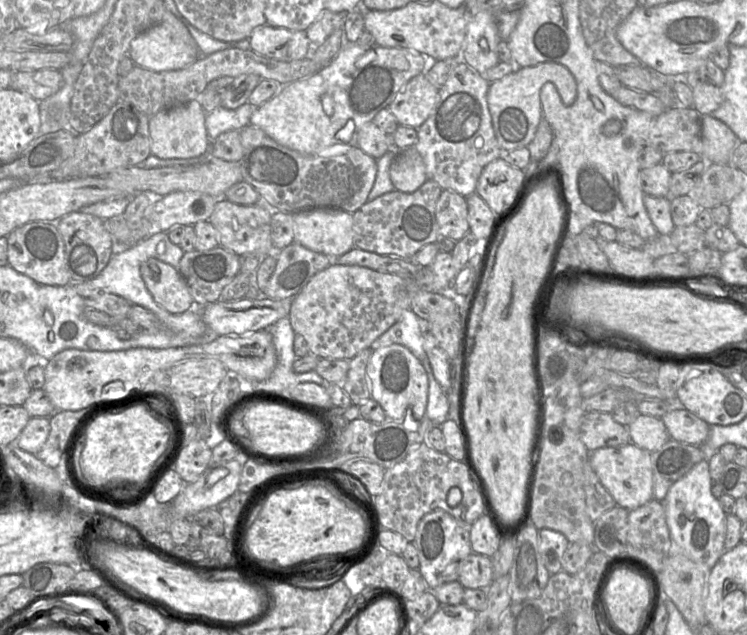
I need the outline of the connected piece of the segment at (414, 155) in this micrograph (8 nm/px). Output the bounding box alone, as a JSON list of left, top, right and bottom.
[389,148,428,193]

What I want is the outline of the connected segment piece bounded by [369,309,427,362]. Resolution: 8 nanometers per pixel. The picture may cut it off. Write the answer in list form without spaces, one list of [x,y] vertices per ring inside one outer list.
[[[410,309],[404,310],[398,321],[377,338],[369,348],[375,351],[392,344],[399,344],[409,349],[421,362],[427,358],[423,348],[423,334],[422,320]]]

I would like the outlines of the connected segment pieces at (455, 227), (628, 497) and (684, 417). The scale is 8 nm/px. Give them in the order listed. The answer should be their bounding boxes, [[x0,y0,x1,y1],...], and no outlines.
[[435,190,469,242],[590,442,654,511],[662,406,710,446]]

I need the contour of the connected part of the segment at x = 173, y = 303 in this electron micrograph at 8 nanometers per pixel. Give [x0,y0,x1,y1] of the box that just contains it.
[140,258,194,314]

